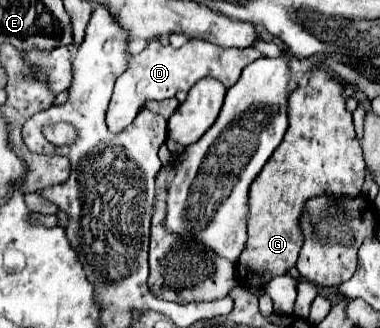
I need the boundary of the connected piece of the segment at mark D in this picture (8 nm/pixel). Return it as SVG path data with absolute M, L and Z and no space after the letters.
M198 38L188 40L178 50L172 46L162 46L158 40L152 40L140 54L132 54L128 58L128 68L124 70L124 74L118 76L116 86L114 86L114 96L108 106L106 124L112 132L120 132L128 124L132 124L132 120L136 118L138 110L144 106L146 100L152 100L152 98L166 100L166 98L176 96L176 92L180 92L180 90L188 92L198 80L202 80L206 76L212 76L212 78L220 80L226 88L230 88L236 84L242 70L262 56L264 54L258 52L256 48L224 50L212 42L204 42Z

